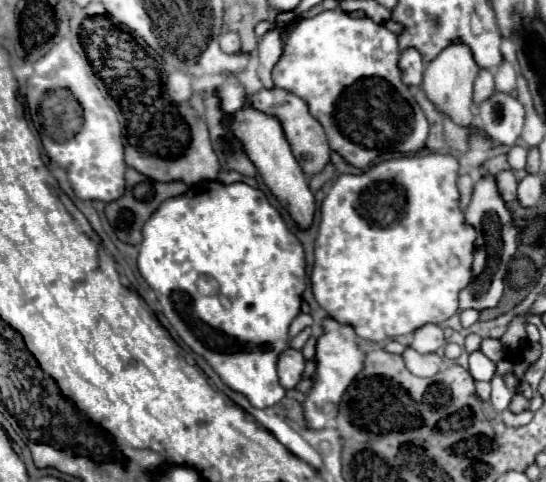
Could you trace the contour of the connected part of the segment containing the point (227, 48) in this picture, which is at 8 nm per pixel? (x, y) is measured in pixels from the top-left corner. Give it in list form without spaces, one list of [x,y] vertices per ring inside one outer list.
[[[234,32],[220,34],[220,48],[222,48],[226,54],[236,54],[236,52],[240,52],[240,38],[238,38],[238,34],[234,34]]]

